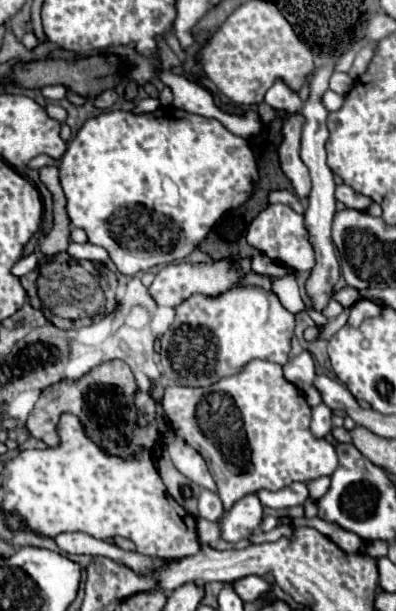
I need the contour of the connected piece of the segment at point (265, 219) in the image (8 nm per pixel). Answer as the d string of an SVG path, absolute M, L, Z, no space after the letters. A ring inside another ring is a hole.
M271 204L267 206L249 226L247 242L255 246L259 252L267 254L275 262L295 270L295 272L311 272L315 266L315 250L309 240L309 232L305 228L305 218L285 204Z

